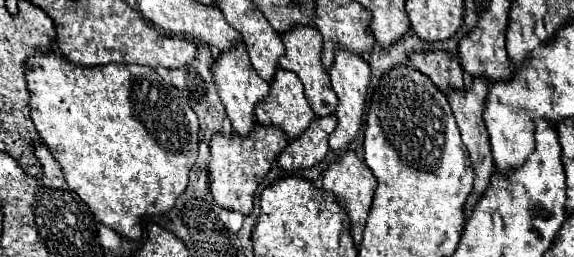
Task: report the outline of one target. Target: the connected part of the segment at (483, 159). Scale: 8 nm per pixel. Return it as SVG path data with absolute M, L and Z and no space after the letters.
M484 78L468 80L468 86L466 86L464 92L454 92L454 90L448 92L448 102L452 106L454 118L458 122L460 134L462 134L462 142L468 148L468 154L470 154L470 160L472 160L472 168L474 168L474 190L470 192L466 204L464 204L464 218L466 220L468 220L468 216L472 216L472 208L480 200L482 192L488 188L492 172L494 172L494 160L492 160L492 154L490 154L490 140L488 140L486 126L484 126L484 118L482 118L484 106L486 106L486 96L488 96L488 82Z

